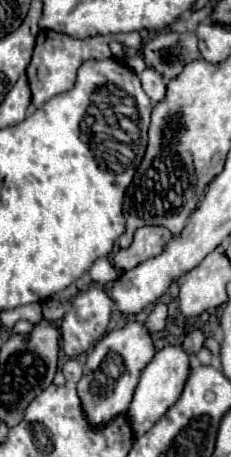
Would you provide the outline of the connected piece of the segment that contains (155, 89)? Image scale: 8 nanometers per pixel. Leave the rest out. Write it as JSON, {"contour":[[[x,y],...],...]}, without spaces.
{"contour":[[[146,68],[142,74],[140,74],[140,80],[142,80],[142,88],[144,92],[150,96],[150,100],[154,104],[162,102],[162,96],[166,96],[166,82],[162,76],[158,76],[158,72]]]}

